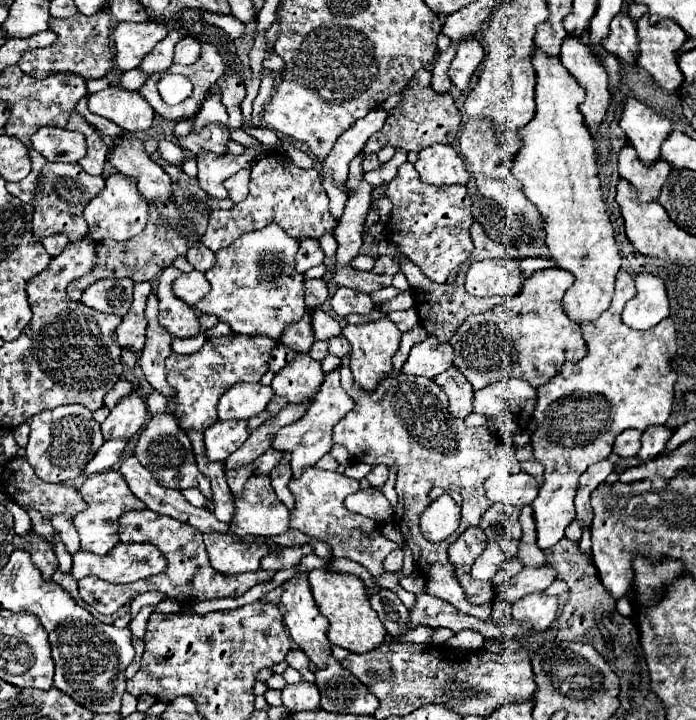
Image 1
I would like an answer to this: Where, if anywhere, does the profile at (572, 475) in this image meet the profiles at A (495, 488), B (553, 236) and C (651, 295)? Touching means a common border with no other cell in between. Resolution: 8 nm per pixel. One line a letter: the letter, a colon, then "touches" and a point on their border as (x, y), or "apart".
A: touches (536, 495)
B: touches (610, 301)
C: touches (626, 303)

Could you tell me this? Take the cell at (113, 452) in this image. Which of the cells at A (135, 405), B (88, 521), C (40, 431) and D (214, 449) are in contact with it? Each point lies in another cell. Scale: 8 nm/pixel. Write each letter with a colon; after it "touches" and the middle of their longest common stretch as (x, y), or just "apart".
A: touches (116, 438)
B: touches (98, 471)
C: touches (92, 457)
D: apart

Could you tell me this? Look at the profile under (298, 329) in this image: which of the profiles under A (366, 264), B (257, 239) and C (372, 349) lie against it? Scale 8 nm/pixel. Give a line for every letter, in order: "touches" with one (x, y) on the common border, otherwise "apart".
A: apart
B: touches (291, 325)
C: apart

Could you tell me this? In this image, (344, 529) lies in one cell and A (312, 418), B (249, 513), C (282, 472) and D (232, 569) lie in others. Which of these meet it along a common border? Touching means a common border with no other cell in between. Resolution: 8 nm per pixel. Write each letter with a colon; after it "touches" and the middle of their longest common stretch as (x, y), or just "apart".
A: touches (302, 471)
B: touches (289, 520)
C: touches (292, 494)
D: apart

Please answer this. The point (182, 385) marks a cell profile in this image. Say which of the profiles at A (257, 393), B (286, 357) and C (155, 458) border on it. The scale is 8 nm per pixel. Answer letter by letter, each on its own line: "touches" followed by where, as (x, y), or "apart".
A: touches (229, 389)
B: touches (268, 356)
C: touches (177, 422)

